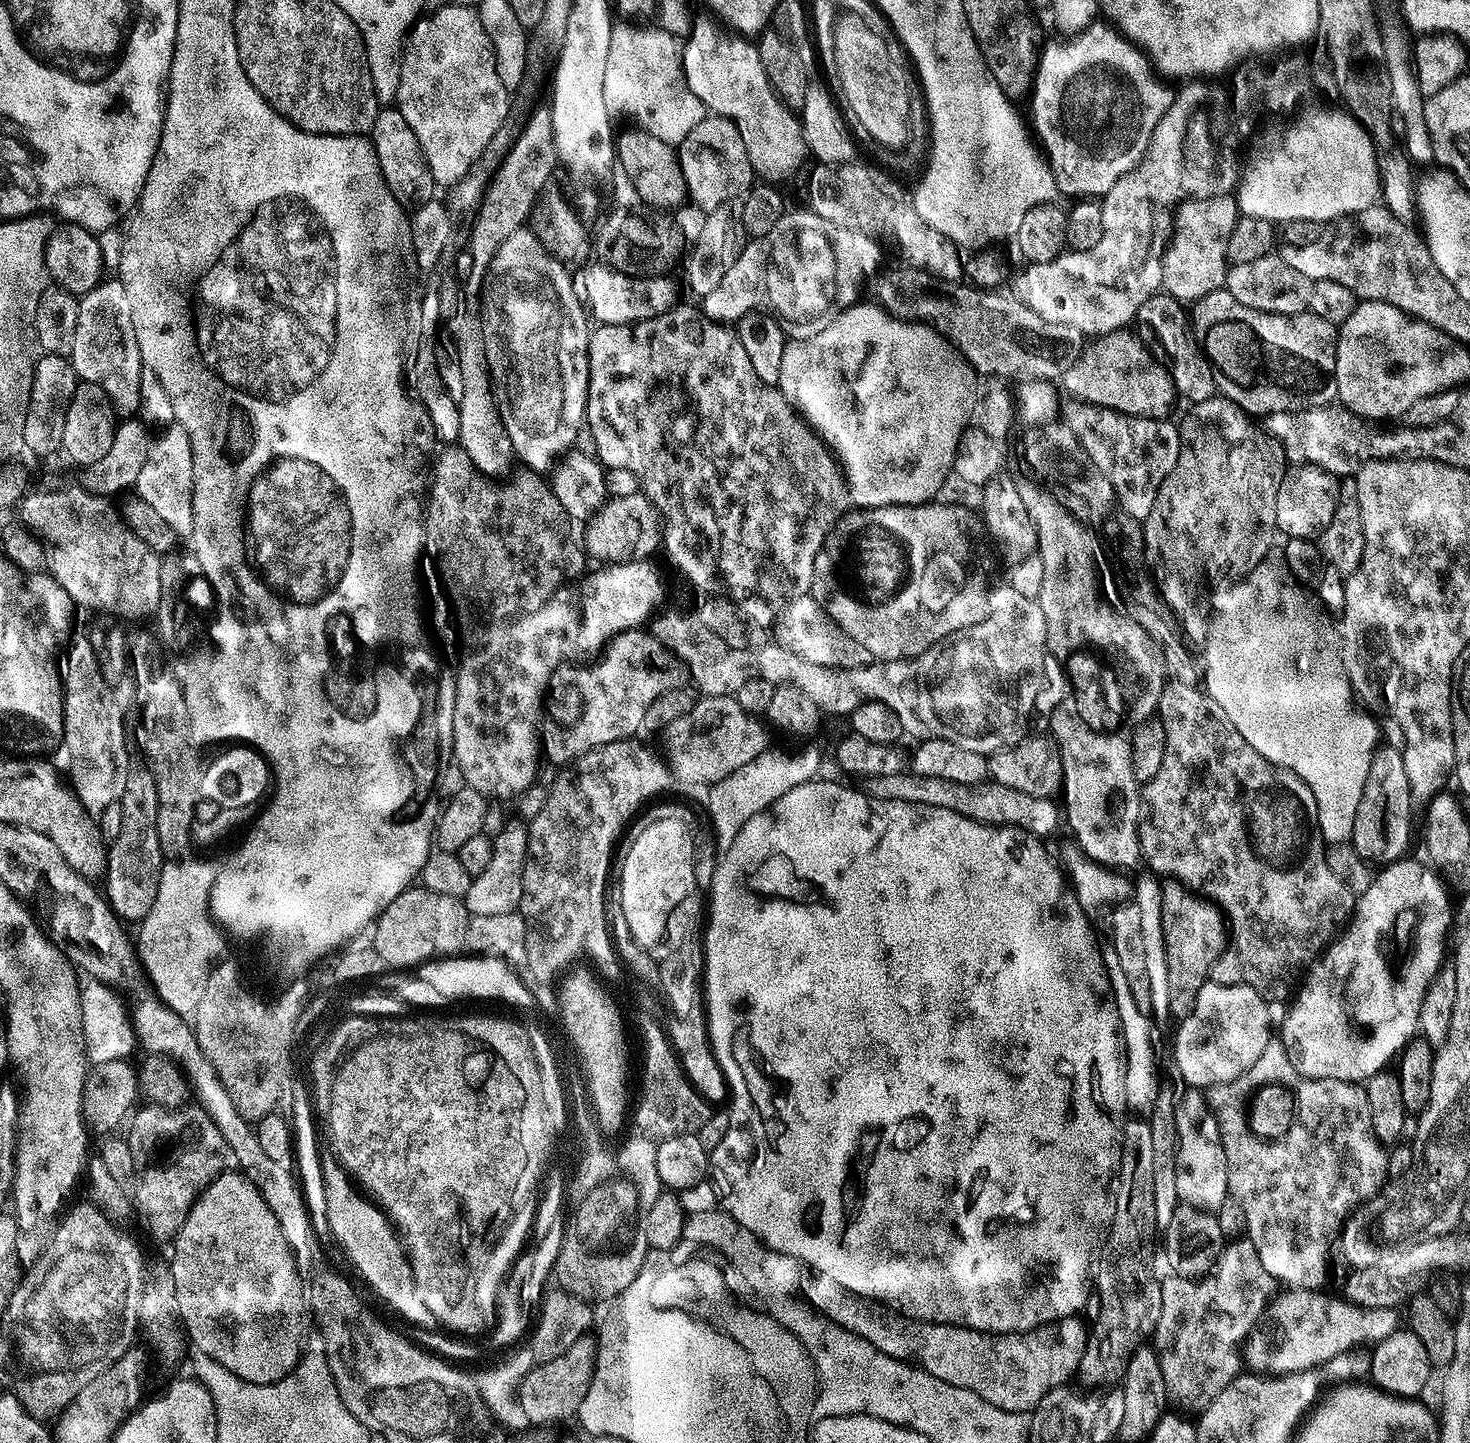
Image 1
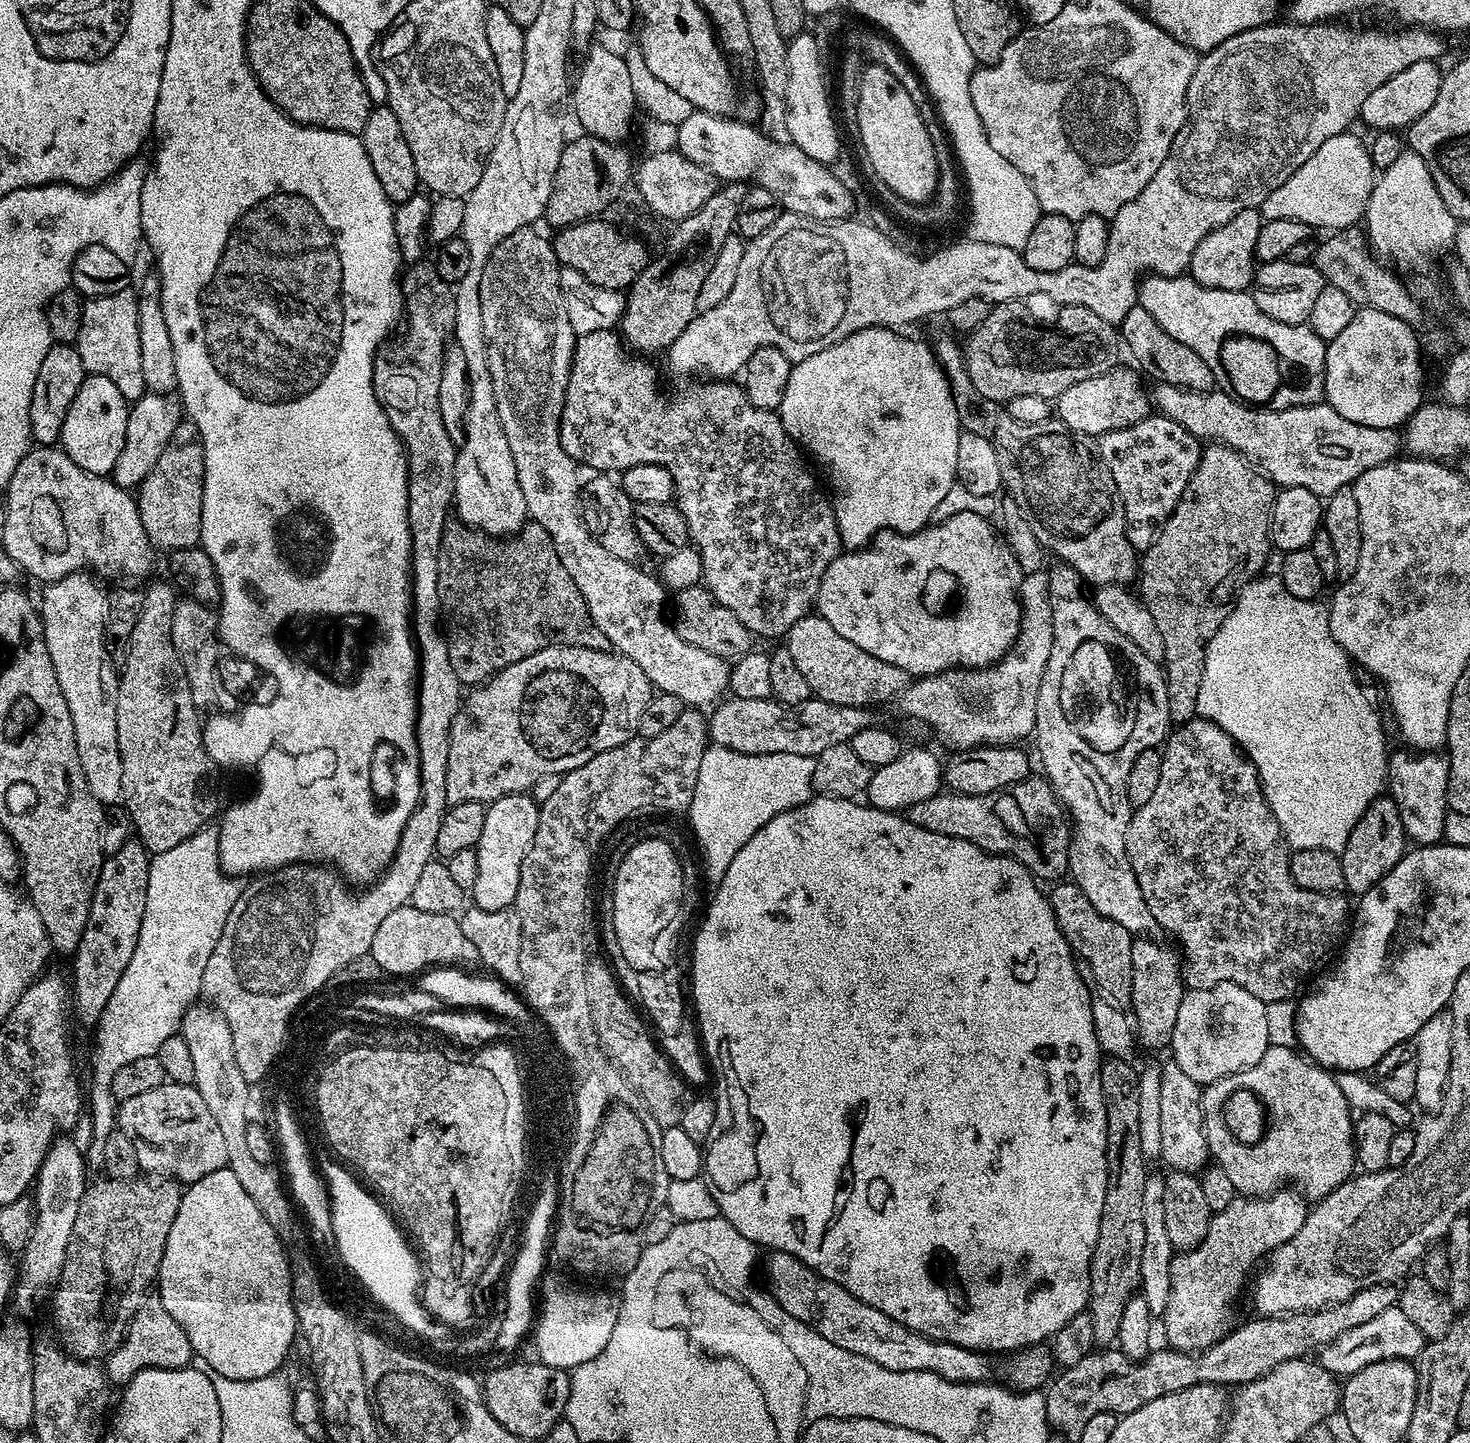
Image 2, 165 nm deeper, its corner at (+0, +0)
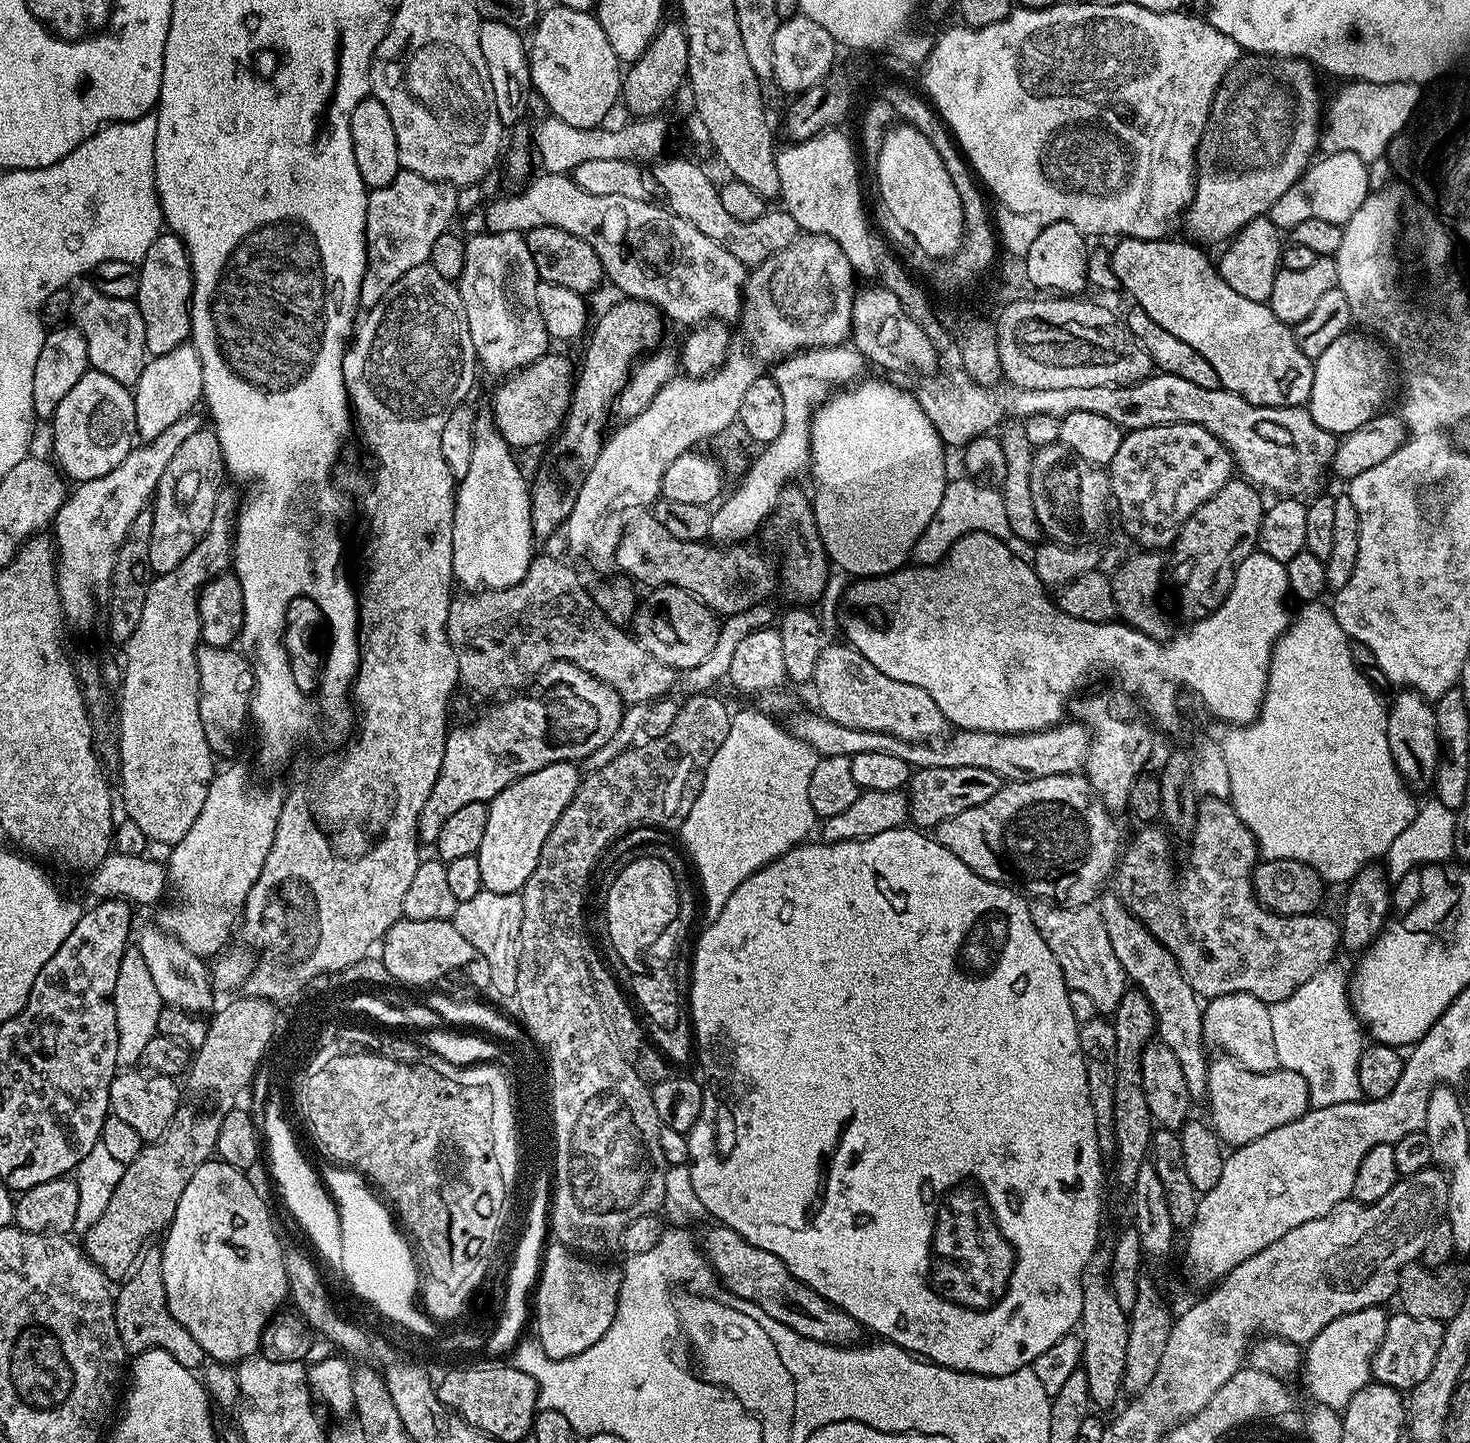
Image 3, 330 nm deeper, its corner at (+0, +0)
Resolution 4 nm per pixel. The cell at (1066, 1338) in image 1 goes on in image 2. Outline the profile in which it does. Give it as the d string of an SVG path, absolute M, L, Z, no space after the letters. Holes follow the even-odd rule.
M769 1251L767 1256L767 1287L778 1306L786 1310L790 1318L798 1318L798 1322L809 1324L815 1332L822 1334L822 1338L826 1338L826 1342L834 1342L834 1346L840 1346L850 1354L870 1358L870 1362L878 1362L878 1366L886 1370L933 1372L959 1384L999 1382L1013 1392L1034 1392L1043 1389L1053 1379L1054 1359L1051 1347L1034 1344L1030 1348L1019 1348L1016 1352L999 1356L932 1340L882 1314L882 1310L874 1310L874 1306L862 1302L840 1284L819 1276L798 1258L774 1251Z

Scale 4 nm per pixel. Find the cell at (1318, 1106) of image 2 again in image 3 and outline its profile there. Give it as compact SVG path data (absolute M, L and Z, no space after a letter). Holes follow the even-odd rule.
M1220 1054L1217 1057L1217 1060L1213 1059L1208 1065L1206 1105L1208 1104L1209 1110L1212 1111L1210 1125L1225 1145L1239 1146L1254 1142L1256 1136L1266 1134L1270 1130L1278 1130L1278 1126L1286 1126L1286 1122L1294 1122L1308 1111L1310 1107L1308 1087L1306 1086L1306 1078L1302 1078L1302 1074L1294 1074L1294 1070L1286 1070L1285 1068L1274 1072L1251 1072L1227 1054ZM1244 1088L1248 1088L1248 1106L1246 1106L1248 1108L1248 1124L1240 1124L1242 1122L1240 1110L1242 1110L1242 1100L1244 1100L1244 1096L1240 1096L1240 1092L1244 1092Z

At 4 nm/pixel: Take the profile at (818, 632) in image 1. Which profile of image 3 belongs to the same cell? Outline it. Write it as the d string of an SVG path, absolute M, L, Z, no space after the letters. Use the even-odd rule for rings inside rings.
M829 643L820 651L811 683L816 684L820 715L838 722L838 726L885 732L894 738L909 740L911 744L936 742L945 735L946 721L942 710L938 710L934 698L930 698L926 690L882 674L878 666L866 662L864 655L847 643Z

